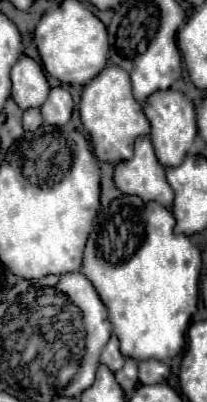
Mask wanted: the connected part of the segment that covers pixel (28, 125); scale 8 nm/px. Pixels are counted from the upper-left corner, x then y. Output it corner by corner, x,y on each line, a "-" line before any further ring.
37,108
25,110
25,114
23,114
23,128
25,130
35,130
41,124
43,124
43,118
41,118
41,112

